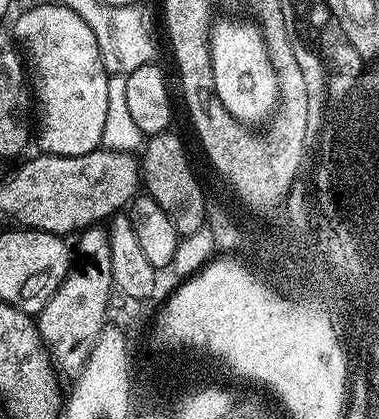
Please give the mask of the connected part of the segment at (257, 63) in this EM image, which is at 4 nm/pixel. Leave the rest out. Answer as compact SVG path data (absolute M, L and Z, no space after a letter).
M217 21L210 30L210 61L214 93L232 118L245 126L258 126L275 115L279 103L278 79L257 23Z

